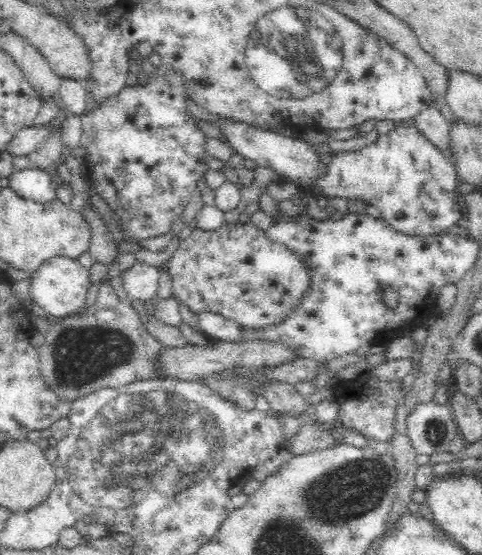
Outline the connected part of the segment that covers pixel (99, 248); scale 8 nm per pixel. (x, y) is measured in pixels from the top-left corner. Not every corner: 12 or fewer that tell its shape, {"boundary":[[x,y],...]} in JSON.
{"boundary":[[93,205],[86,211],[92,237],[87,251],[97,263],[115,263],[103,218]]}

